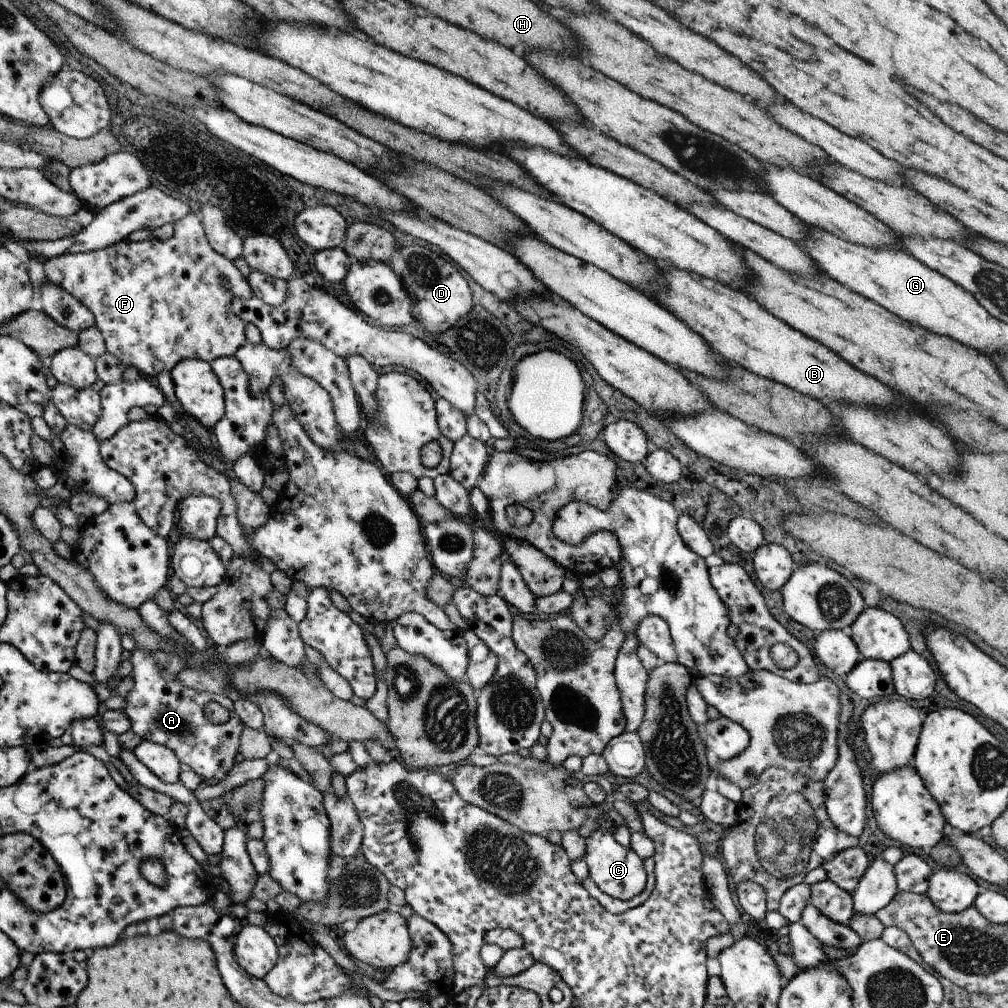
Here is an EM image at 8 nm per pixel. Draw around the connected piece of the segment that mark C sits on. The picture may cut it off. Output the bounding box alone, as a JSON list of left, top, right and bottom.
[583,823,647,901]

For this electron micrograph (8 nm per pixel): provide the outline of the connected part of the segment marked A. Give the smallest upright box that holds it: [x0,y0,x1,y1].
[123,600,244,782]

